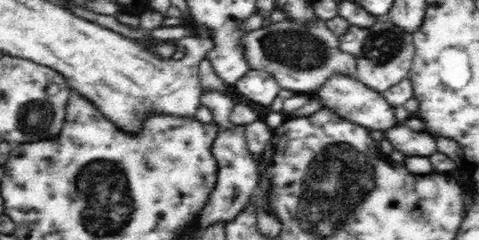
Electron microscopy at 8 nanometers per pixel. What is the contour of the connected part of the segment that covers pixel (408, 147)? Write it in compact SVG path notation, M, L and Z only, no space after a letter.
M398 123L391 131L385 131L387 141L393 145L397 151L402 151L409 157L429 157L439 151L435 136L427 133L417 133L411 131L407 124Z

